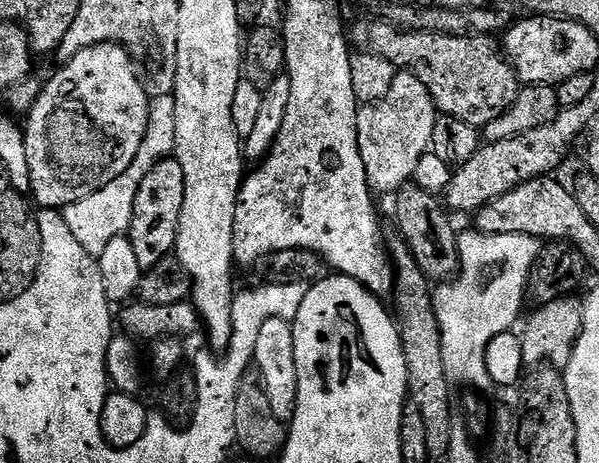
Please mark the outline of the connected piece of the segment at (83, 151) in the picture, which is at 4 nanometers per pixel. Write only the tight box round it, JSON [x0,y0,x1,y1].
[24,43,151,208]

